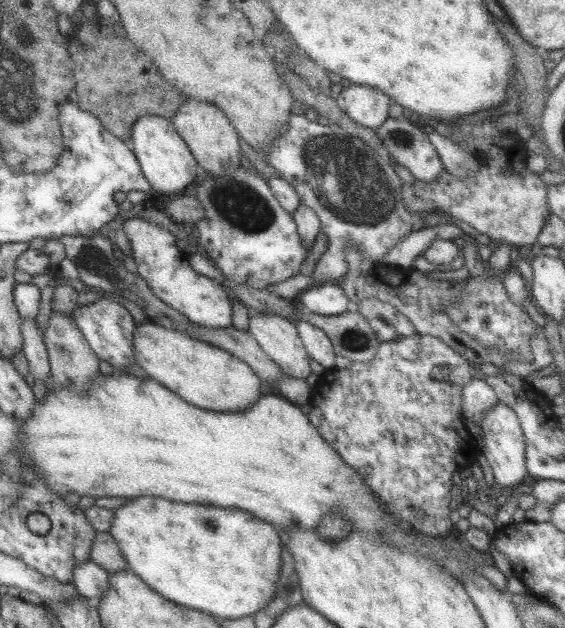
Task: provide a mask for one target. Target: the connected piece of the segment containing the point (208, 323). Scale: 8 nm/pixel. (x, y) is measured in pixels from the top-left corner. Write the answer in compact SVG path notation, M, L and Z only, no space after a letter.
M138 217L123 220L121 227L130 243L137 275L144 279L154 296L160 297L164 304L184 315L192 324L207 328L231 326L231 298L226 286L196 274L188 265L188 252L178 251L176 238L170 232Z

